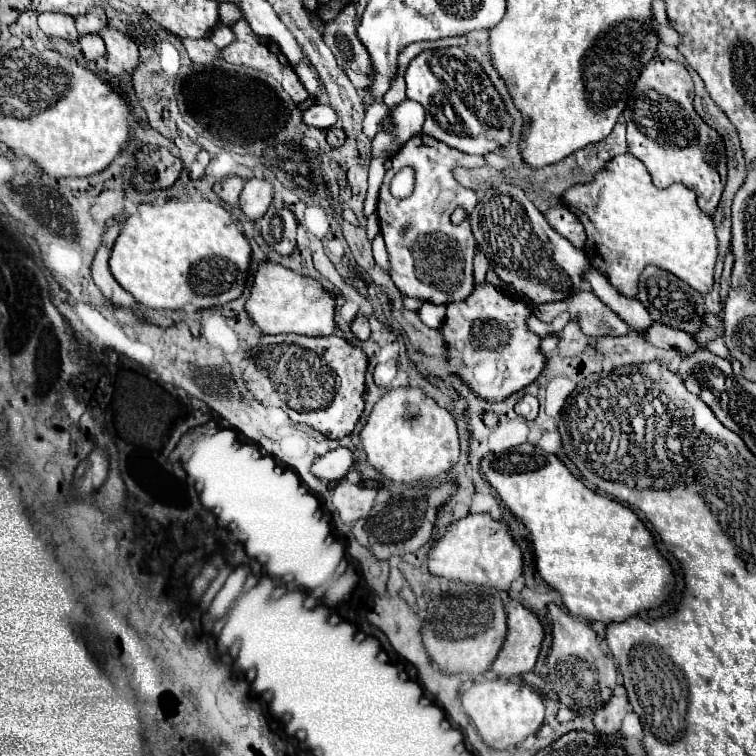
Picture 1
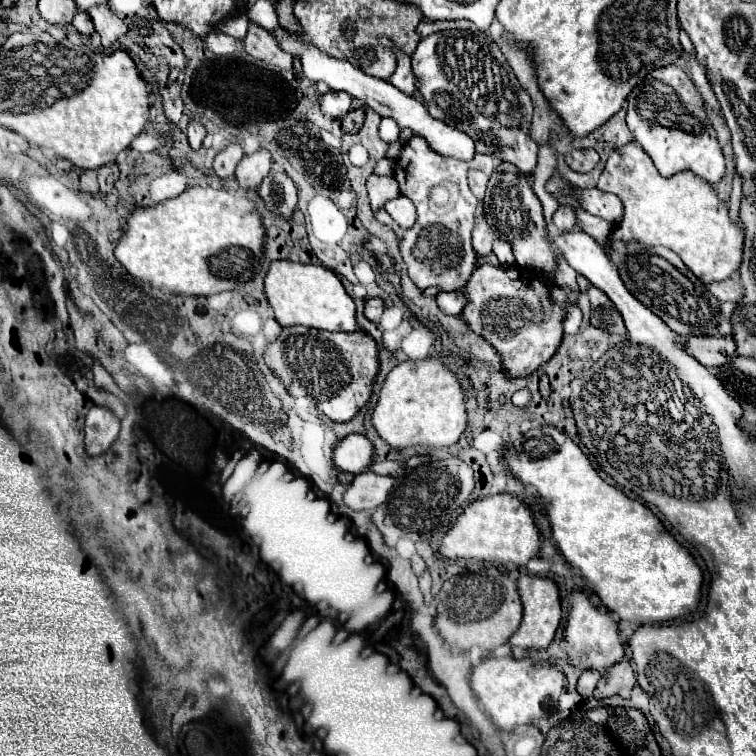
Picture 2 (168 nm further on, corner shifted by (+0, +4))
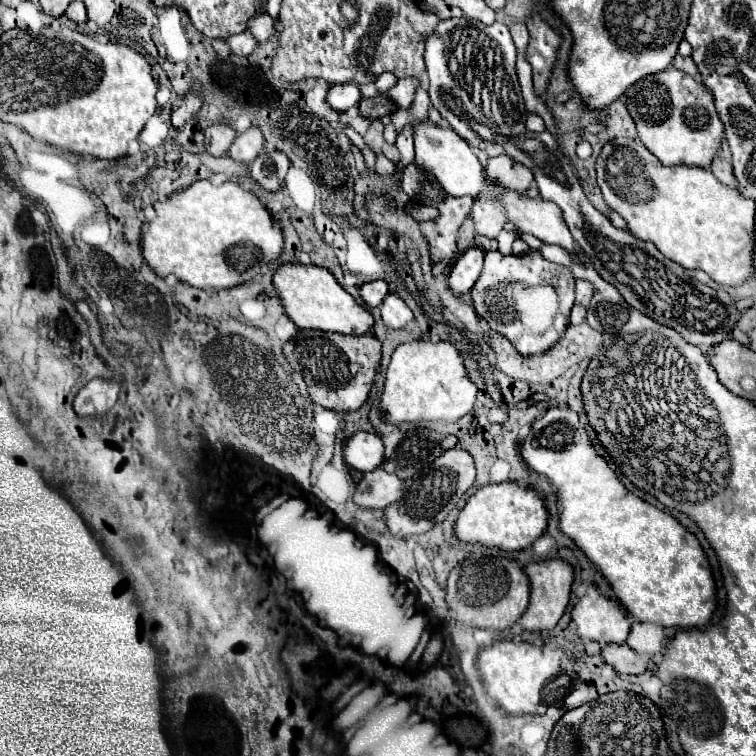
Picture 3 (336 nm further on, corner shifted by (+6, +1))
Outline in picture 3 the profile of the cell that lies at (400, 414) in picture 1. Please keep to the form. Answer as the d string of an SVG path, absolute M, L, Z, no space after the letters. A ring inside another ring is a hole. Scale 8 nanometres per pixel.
M406 342L400 344L392 354L378 410L390 424L418 420L448 424L460 420L474 408L476 392L476 386L466 376L464 360L450 342Z

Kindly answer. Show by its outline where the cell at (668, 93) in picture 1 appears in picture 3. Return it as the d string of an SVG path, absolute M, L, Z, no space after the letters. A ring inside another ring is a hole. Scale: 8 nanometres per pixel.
M670 66L632 84L624 98L628 98L626 108L636 124L640 142L660 160L660 164L686 164L696 168L708 168L712 164L720 148L720 138L724 138L724 126L714 108L712 94L704 84Z

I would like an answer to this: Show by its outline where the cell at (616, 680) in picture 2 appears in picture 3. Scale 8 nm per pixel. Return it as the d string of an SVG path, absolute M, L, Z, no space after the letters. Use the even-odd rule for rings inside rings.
M608 644L602 648L602 658L608 666L612 666L618 674L632 674L638 676L646 672L652 656L636 654L628 648L628 644Z

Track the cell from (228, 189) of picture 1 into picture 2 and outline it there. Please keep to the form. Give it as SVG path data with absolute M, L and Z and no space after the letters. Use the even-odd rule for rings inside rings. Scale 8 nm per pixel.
M238 143L226 145L226 147L214 157L214 171L216 171L216 175L222 177L222 179L234 175L234 169L236 169L238 161L242 159L242 155L244 155L244 151L242 151L242 147L240 147Z

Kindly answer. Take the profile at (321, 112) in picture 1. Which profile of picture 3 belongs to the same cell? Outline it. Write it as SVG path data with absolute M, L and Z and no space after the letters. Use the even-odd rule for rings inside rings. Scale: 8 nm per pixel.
M334 84L328 90L326 102L336 112L346 112L348 108L356 106L360 102L360 90L354 84Z

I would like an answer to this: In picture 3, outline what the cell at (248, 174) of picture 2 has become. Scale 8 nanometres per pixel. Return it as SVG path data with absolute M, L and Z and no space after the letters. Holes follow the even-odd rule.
M252 126L244 134L236 136L236 140L232 144L232 150L228 154L234 162L250 166L258 158L258 154L262 152L262 148L264 148L262 132L256 126Z

